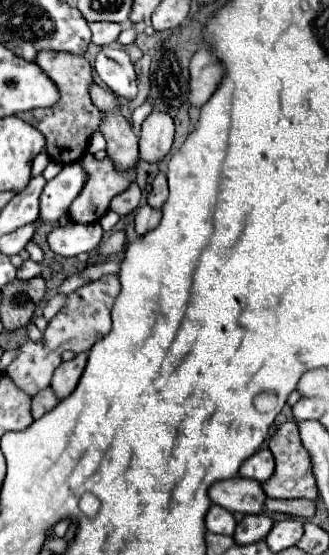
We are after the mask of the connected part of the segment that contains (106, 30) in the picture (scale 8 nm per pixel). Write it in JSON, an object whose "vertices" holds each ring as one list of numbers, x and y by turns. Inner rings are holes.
{"vertices":[[93,21,89,23,91,33,93,33,93,43,95,45,109,45,113,41,117,41,119,33,121,33,121,25,119,23,103,23,103,21]]}

